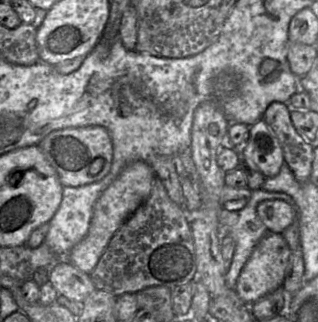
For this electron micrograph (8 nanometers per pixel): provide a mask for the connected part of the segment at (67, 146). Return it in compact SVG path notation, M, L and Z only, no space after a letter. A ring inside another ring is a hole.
M102 126L73 127L48 134L39 144L48 162L57 171L63 186L79 187L102 180L111 170L113 143Z

